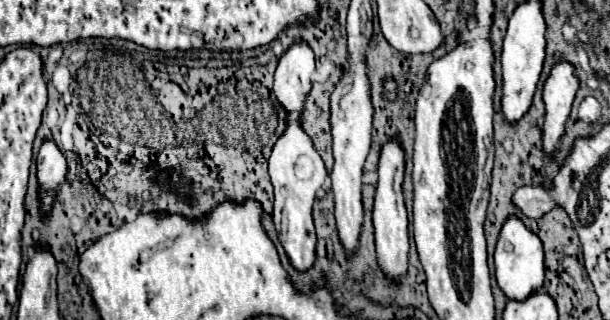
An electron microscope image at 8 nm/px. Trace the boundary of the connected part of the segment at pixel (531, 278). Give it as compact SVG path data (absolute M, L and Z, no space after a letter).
M516 216L506 218L502 224L496 252L494 252L494 262L496 262L496 280L502 292L510 300L524 300L532 292L542 288L544 282L544 246L542 240L524 226L524 222Z

